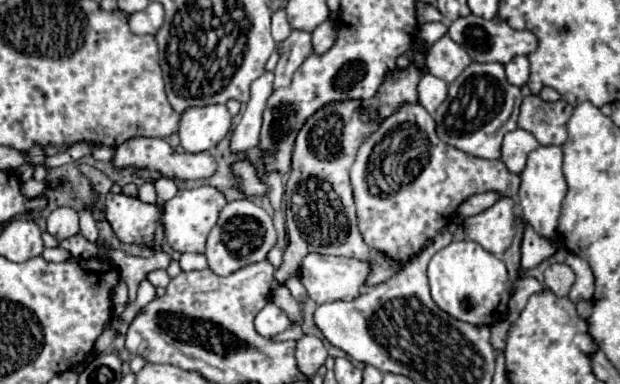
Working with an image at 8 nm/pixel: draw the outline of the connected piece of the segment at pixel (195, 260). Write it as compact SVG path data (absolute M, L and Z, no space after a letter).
M182 254L182 258L180 258L180 268L182 268L184 272L204 270L204 268L206 268L206 256L204 256L204 254Z

